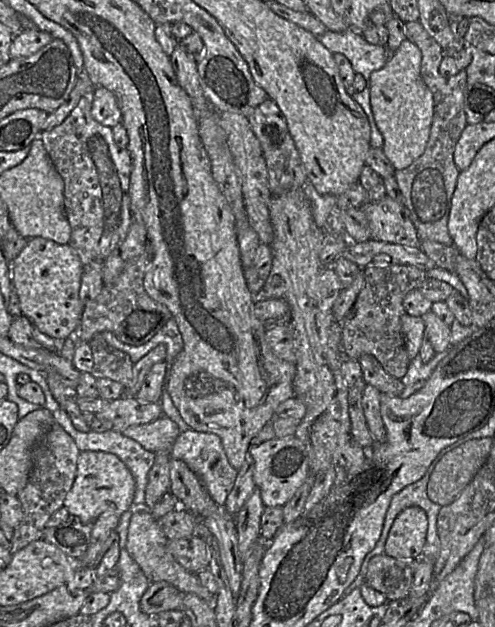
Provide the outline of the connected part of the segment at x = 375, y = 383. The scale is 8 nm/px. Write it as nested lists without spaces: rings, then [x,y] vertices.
[[[363,355],[359,358],[359,362],[366,384],[377,388],[381,394],[400,396],[406,388],[401,379],[388,374],[374,356]]]

